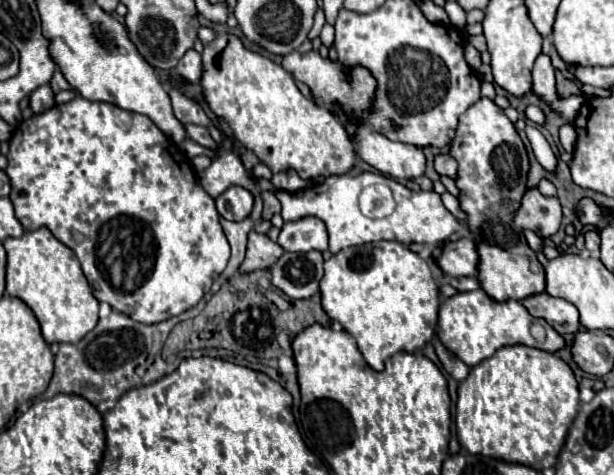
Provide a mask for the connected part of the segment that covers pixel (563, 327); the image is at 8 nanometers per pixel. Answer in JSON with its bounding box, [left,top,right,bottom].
[522,293,580,335]

